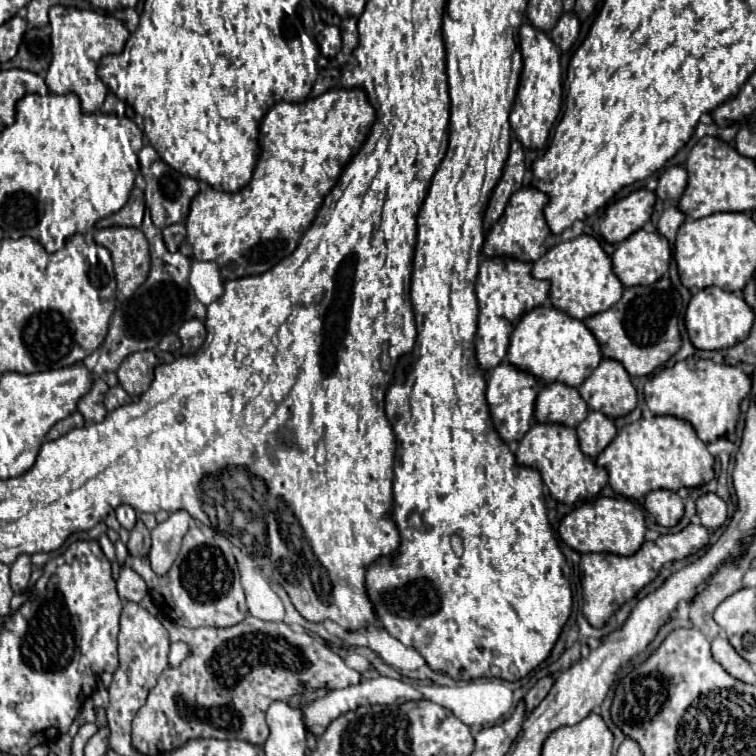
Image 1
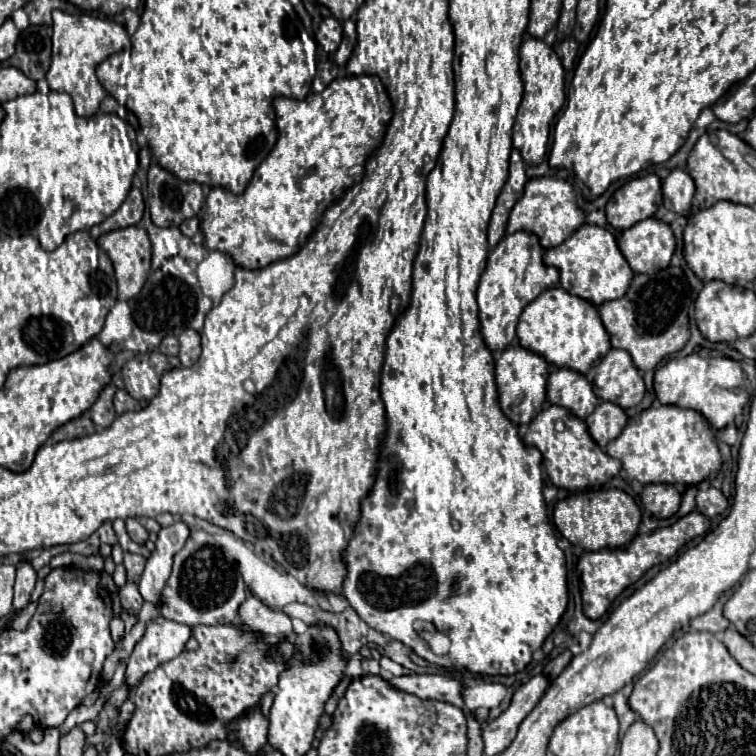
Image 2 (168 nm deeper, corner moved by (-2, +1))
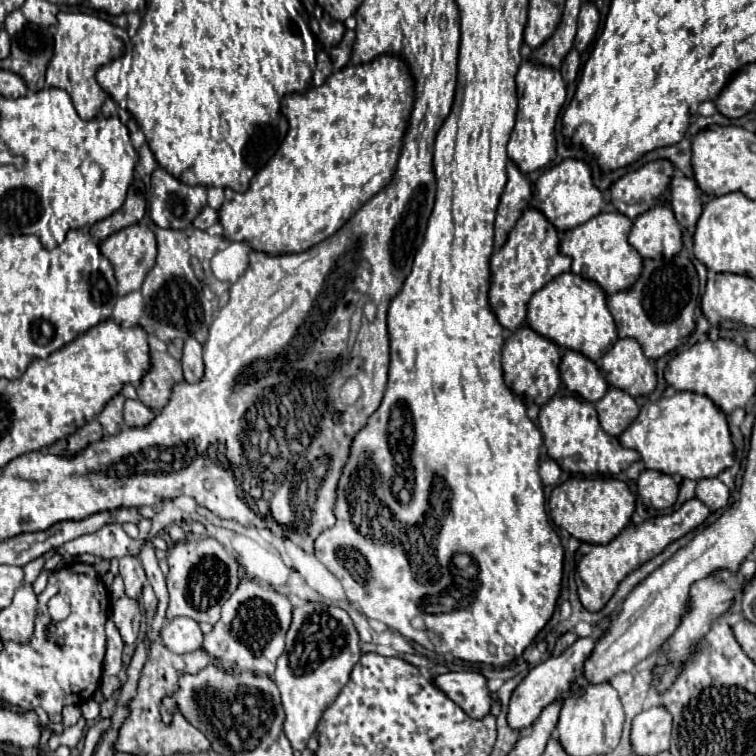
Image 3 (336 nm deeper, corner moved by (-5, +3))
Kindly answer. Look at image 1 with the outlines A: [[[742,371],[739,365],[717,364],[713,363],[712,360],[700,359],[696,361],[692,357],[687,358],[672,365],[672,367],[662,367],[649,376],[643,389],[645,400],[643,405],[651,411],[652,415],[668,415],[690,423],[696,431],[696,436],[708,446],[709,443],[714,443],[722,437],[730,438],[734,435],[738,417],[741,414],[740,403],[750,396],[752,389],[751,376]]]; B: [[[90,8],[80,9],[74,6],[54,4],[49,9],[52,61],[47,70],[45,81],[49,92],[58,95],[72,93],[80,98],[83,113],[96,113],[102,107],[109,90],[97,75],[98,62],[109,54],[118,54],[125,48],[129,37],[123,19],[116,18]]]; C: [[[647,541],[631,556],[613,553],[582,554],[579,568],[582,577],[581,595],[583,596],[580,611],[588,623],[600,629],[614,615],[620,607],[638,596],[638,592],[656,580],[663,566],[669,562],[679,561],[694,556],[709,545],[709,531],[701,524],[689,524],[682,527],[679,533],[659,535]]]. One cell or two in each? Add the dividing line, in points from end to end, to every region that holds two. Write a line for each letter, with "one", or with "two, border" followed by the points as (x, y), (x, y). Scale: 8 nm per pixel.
A: one
B: one
C: one

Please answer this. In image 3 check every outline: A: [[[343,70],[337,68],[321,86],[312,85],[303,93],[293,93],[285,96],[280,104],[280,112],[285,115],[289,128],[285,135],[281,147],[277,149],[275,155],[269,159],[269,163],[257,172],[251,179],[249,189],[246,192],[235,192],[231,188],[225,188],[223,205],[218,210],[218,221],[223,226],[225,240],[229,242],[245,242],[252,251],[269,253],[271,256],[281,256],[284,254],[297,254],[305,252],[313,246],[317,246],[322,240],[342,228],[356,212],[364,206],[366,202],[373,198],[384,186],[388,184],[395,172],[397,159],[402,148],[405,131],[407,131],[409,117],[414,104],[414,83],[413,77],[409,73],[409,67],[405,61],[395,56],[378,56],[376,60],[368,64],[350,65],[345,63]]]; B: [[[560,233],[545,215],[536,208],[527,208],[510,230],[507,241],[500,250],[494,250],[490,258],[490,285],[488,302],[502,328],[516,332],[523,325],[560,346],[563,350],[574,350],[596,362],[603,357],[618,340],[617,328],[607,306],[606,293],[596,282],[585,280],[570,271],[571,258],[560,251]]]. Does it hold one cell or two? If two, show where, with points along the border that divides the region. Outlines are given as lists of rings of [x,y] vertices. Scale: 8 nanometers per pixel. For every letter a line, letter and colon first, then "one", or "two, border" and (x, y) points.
A: one
B: two, border (569, 271), (560, 273), (547, 281), (529, 299), (525, 315), (526, 324)

